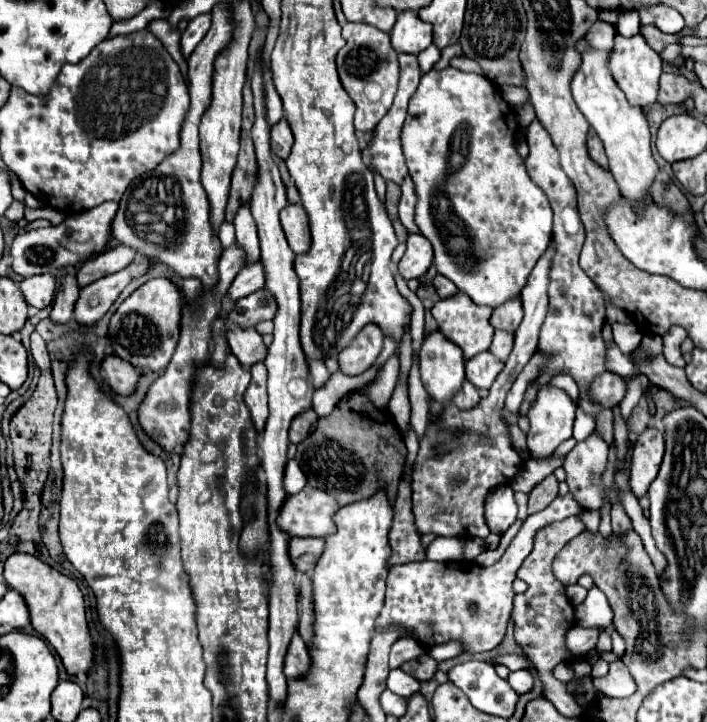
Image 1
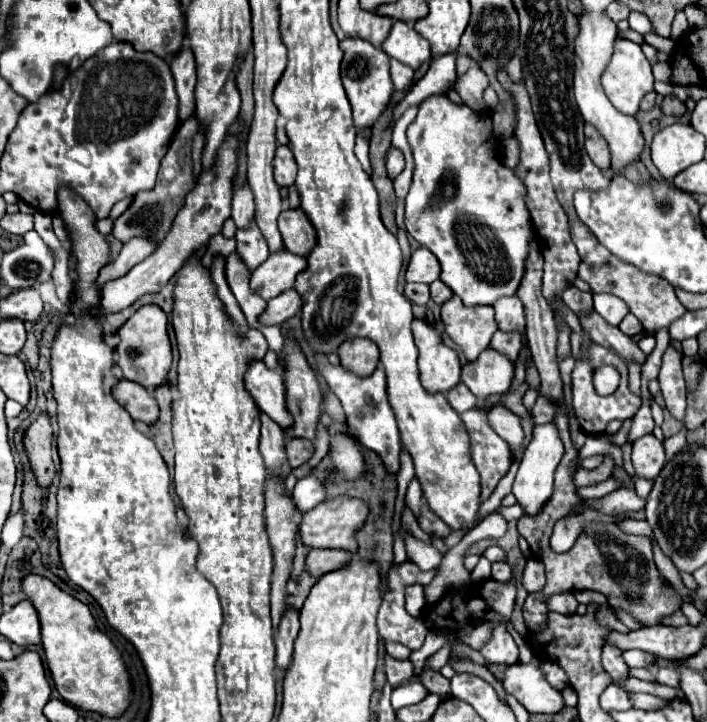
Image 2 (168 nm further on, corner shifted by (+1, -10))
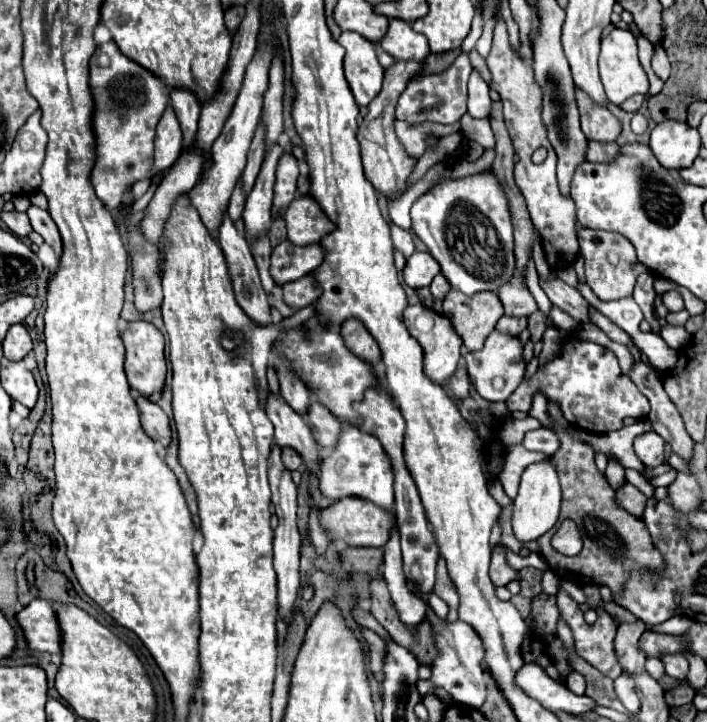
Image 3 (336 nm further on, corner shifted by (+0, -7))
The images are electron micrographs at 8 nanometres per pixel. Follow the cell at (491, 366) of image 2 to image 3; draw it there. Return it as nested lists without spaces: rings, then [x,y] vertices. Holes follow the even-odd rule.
[[[493,331],[485,347],[481,351],[463,351],[463,357],[469,367],[469,375],[473,379],[473,385],[477,393],[487,401],[507,401],[507,397],[519,387],[519,383],[525,377],[525,361],[523,361],[523,345],[517,337]]]

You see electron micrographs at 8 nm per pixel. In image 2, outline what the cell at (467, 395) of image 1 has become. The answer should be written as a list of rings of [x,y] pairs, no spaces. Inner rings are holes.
[[[458,382],[454,388],[450,388],[450,390],[446,392],[446,398],[448,398],[450,406],[452,406],[458,414],[474,408],[476,402],[478,402],[478,398],[476,398],[476,396],[466,388],[466,384],[462,384],[462,382]]]

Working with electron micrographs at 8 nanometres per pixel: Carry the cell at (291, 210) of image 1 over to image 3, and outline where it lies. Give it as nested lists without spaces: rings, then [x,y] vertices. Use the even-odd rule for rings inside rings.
[[[297,197],[287,213],[283,215],[287,223],[287,237],[295,245],[319,243],[323,235],[333,229],[333,223],[323,215],[319,205],[309,197]]]

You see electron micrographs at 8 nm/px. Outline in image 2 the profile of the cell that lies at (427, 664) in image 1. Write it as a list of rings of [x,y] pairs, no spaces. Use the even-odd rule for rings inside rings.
[[[386,656],[384,670],[386,670],[386,680],[392,686],[408,682],[408,680],[414,678],[414,666],[412,666],[410,660],[396,660],[392,656]]]

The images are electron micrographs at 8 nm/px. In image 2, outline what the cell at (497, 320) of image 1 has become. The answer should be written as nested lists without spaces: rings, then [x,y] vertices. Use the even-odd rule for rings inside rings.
[[[504,296],[494,302],[496,310],[496,322],[498,328],[504,332],[524,332],[526,318],[524,318],[524,306],[518,300],[518,296]]]

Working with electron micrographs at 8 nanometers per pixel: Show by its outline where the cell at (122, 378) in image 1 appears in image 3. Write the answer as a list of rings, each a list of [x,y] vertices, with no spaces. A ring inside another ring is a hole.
[[[137,397],[137,409],[139,409],[141,425],[145,433],[153,441],[159,441],[165,449],[171,441],[171,427],[169,427],[169,417],[165,415],[165,411],[157,403],[149,401],[147,397]]]

